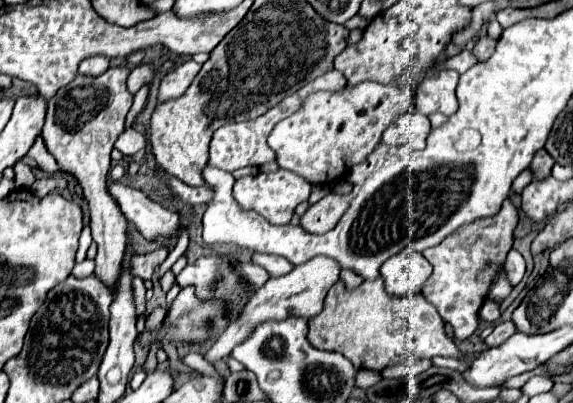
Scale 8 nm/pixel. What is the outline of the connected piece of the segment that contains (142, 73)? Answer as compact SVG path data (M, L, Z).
M139 64L135 70L131 70L129 80L127 80L127 88L131 94L135 94L141 86L149 84L153 80L153 68L149 64Z

